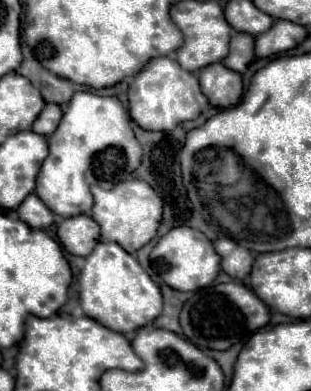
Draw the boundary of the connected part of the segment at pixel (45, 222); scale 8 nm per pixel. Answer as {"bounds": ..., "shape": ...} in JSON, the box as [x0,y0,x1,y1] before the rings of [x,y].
{"bounds":[17,194,53,228],"shape":[[[29,194],[23,204],[17,208],[19,218],[23,222],[27,222],[31,228],[47,228],[53,224],[53,212],[49,212],[49,208],[45,208],[45,204],[41,204],[37,194]]]}

